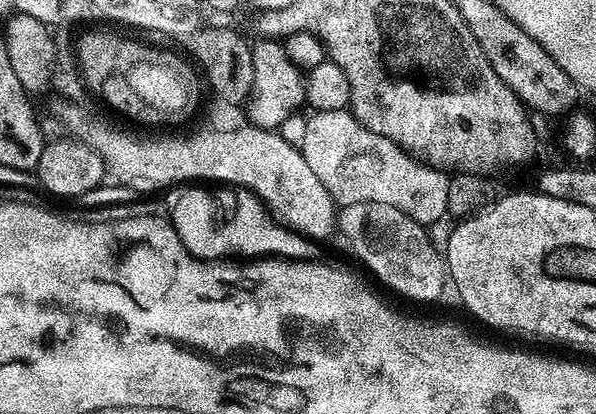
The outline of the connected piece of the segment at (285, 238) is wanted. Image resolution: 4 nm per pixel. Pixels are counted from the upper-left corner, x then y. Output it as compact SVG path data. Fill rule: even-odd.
M188 185L177 190L180 192L172 199L170 214L172 228L196 259L224 261L229 257L283 257L312 261L317 258L317 244L277 221L253 191L220 189L217 195L211 195L200 187L203 186Z

